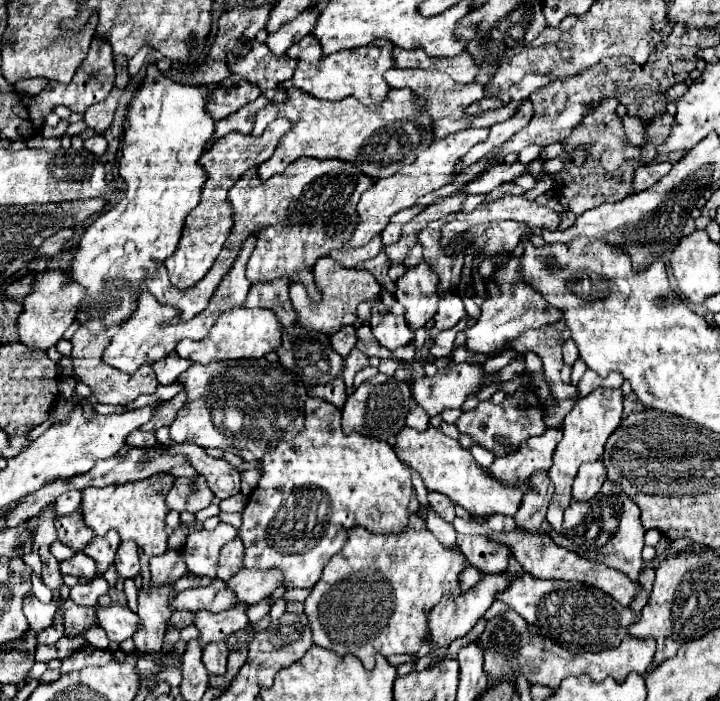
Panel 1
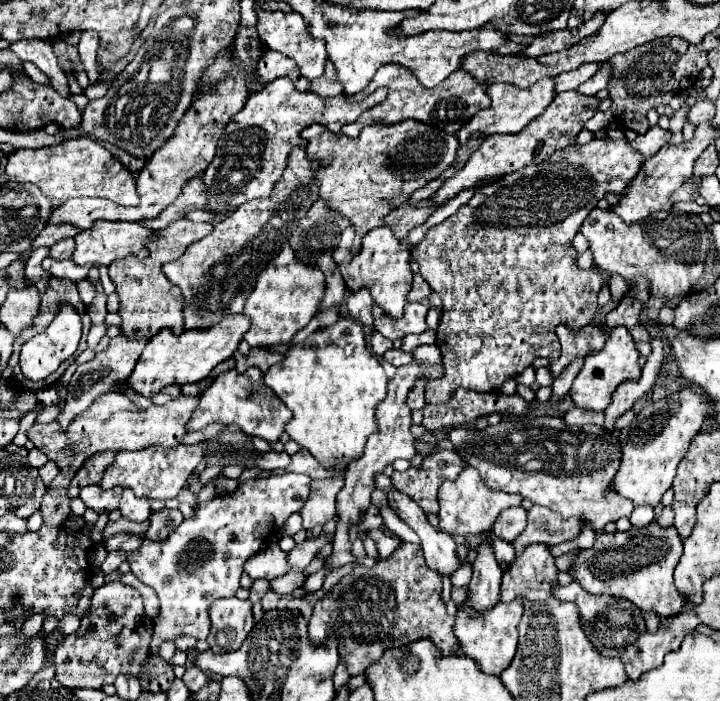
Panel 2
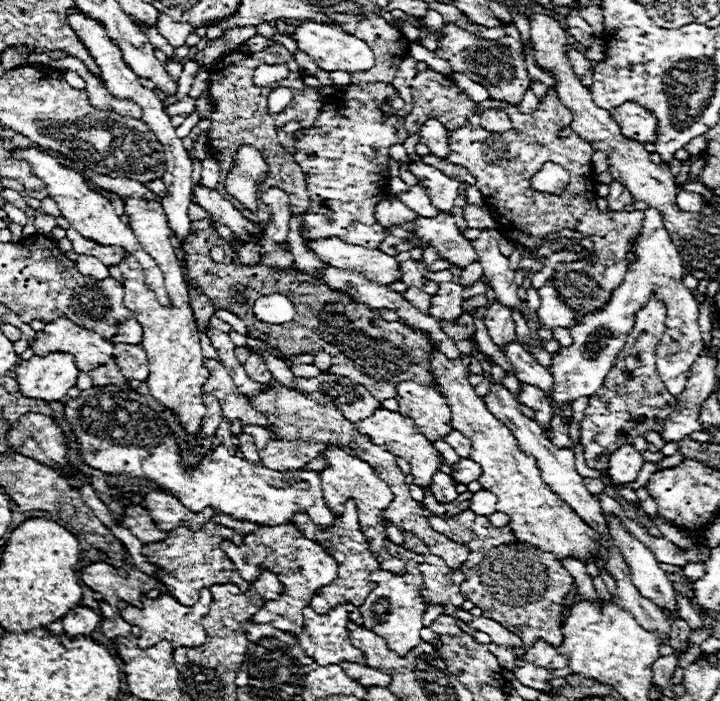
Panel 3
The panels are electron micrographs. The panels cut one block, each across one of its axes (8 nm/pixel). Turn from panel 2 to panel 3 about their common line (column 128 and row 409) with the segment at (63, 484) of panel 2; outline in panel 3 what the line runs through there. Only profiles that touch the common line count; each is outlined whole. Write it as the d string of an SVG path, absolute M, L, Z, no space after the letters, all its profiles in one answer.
M400 382L398 384L398 404L404 416L412 416L420 424L424 436L434 442L452 430L452 412L444 396L432 386L418 382Z

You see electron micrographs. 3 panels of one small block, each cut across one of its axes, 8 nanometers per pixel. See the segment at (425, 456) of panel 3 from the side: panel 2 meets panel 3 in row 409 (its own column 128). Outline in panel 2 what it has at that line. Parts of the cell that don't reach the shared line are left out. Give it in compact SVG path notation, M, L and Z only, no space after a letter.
M240 312L240 314L224 314L216 326L202 328L202 330L184 330L182 334L174 334L174 332L168 332L168 328L162 328L146 344L134 372L126 380L126 384L132 386L142 396L152 396L168 384L182 386L188 382L200 382L210 374L210 370L216 364L228 360L238 350L238 342L242 340L244 332L248 330L248 324L252 324L252 320L248 320Z

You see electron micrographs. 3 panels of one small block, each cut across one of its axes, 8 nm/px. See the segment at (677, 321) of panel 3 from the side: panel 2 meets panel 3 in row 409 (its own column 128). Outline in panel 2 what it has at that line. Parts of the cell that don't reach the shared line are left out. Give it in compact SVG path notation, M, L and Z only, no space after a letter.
M286 473L283 475L251 479L242 482L234 494L214 496L210 502L198 504L192 518L184 518L182 524L170 532L166 540L146 540L138 550L128 554L128 564L132 574L146 586L152 586L160 598L160 612L152 618L152 642L150 656L160 656L160 644L176 640L180 636L208 638L210 616L208 610L216 598L234 596L240 588L240 576L244 570L244 560L254 556L270 532L284 526L292 512L300 512L302 504L310 494L311 478L306 475Z

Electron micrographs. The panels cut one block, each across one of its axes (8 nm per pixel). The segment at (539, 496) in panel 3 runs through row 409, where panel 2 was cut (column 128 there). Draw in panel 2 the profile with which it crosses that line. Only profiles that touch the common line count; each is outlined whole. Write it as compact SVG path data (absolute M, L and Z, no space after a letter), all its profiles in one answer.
M202 442L202 444L196 444L196 446L176 446L176 448L170 448L166 454L160 454L156 452L154 448L144 448L144 450L136 450L136 452L118 452L116 454L116 460L114 464L104 472L104 478L100 482L100 486L104 490L108 488L114 488L114 486L122 486L122 488L132 488L136 496L146 496L146 498L158 498L158 500L168 500L168 498L176 498L176 494L186 486L186 480L188 476L196 470L196 466L204 460L204 444L208 442Z

